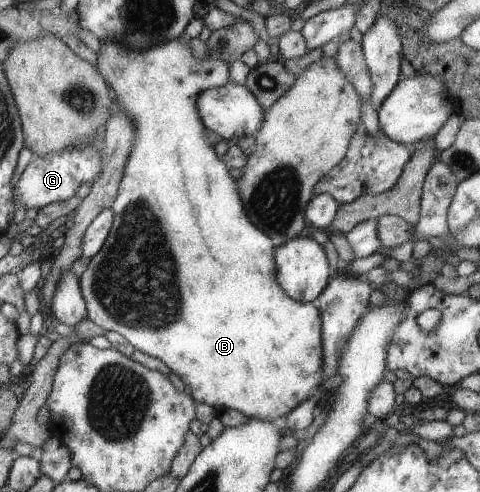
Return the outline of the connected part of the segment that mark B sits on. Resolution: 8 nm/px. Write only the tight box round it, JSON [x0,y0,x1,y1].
[79,35,325,421]

